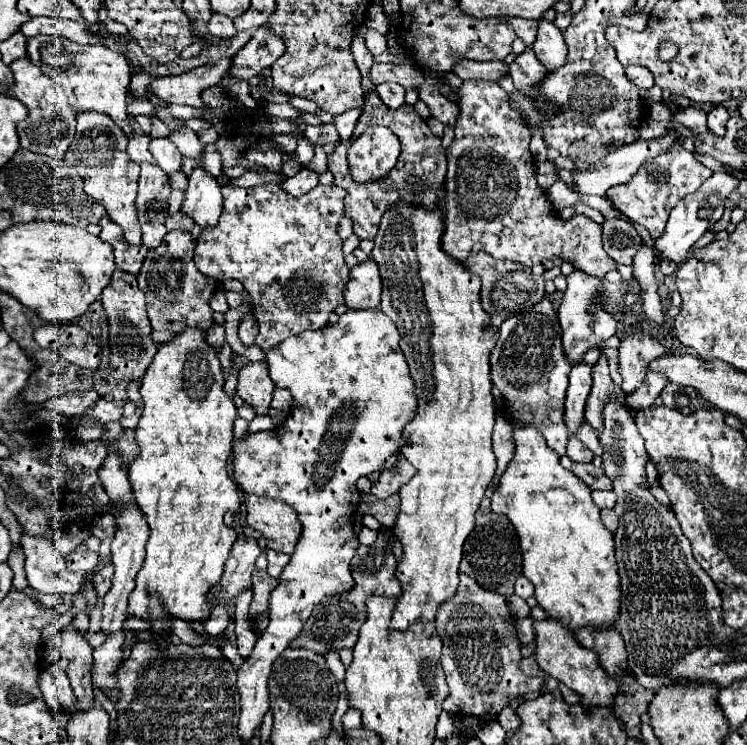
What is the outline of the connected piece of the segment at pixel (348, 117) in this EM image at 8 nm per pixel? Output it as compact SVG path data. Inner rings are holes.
M354 108L354 110L348 110L346 114L340 114L334 118L334 126L342 140L350 140L352 132L356 128L356 122L358 122L358 114L360 114L360 108Z

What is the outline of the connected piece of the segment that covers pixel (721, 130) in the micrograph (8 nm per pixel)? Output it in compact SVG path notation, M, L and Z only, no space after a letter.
M714 106L708 114L708 128L712 134L716 136L724 136L726 134L726 120L730 118L728 110L724 106Z

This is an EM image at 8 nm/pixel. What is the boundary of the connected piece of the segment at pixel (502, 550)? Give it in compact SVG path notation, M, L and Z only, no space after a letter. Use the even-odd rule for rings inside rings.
M480 508L476 512L476 526L464 542L460 572L470 576L484 590L502 594L506 598L514 594L514 582L522 574L522 552L518 546L516 530L504 514L494 514L490 508Z

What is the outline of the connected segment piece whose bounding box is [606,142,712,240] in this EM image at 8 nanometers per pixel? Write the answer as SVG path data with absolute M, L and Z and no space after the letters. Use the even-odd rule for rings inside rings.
M676 142L674 148L670 148L666 154L650 162L644 162L628 184L610 188L606 192L606 198L612 200L612 204L632 222L644 226L650 232L650 236L656 240L664 232L668 214L678 204L678 200L682 200L690 192L696 192L702 186L702 182L708 180L710 176L712 170L702 166L692 152L688 152L680 142Z

